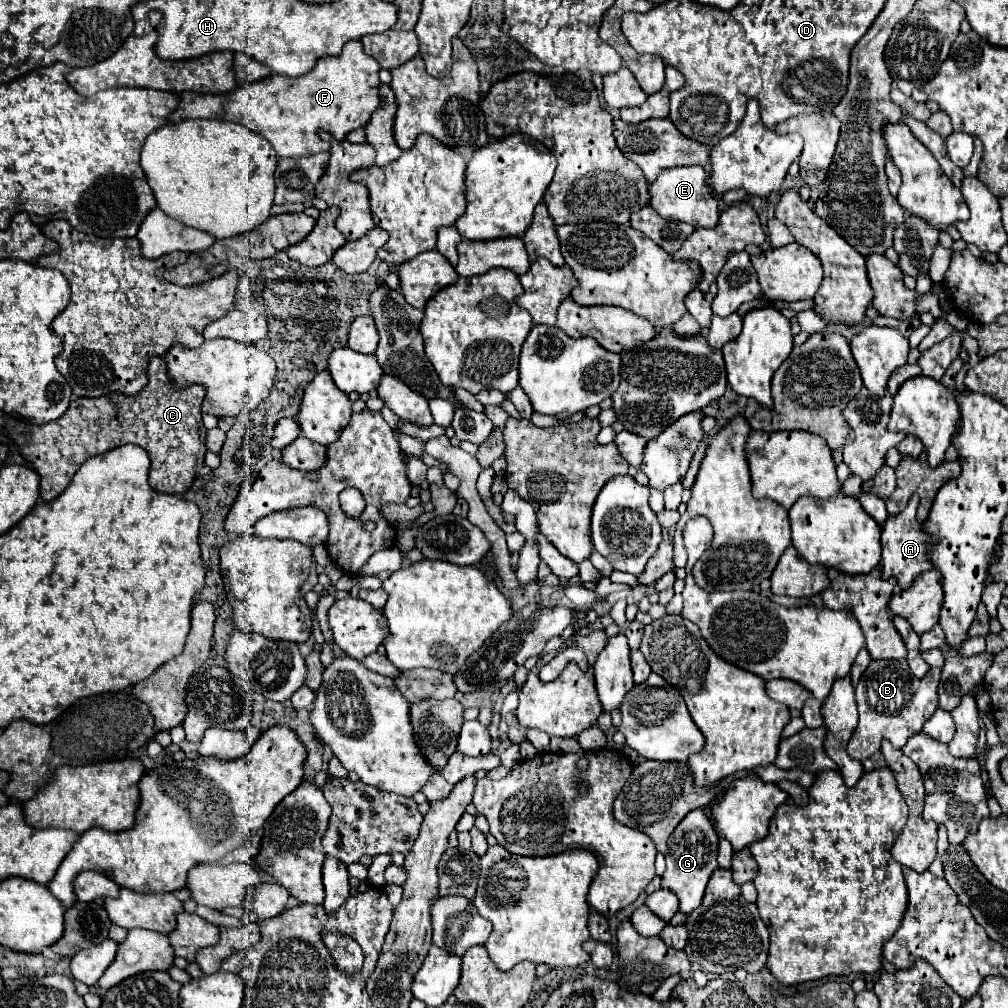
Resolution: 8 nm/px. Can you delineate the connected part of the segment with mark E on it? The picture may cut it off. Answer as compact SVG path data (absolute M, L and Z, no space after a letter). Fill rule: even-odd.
M681 166L681 168L665 168L659 178L649 186L651 190L651 206L659 216L677 218L681 222L693 224L693 228L713 228L719 222L719 202L713 196L709 184L709 174L701 166Z

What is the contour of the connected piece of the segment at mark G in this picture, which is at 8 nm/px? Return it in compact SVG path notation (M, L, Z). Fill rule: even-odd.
M697 808L693 812L689 812L679 826L673 830L673 834L669 836L669 852L667 852L667 870L661 878L663 888L671 890L677 894L681 906L679 910L689 914L691 910L695 910L701 900L703 900L703 892L707 886L709 876L717 870L717 852L719 852L719 836L713 828L713 822L705 816L703 808Z

